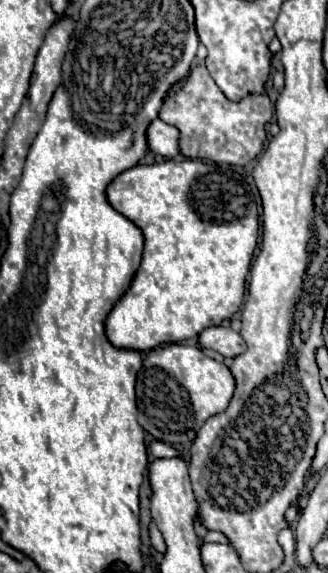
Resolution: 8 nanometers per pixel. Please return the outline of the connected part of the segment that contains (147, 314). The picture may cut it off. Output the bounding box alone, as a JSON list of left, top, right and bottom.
[107,160,259,350]

